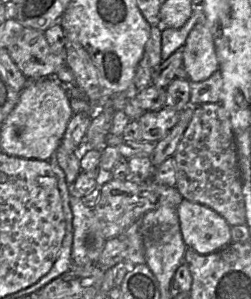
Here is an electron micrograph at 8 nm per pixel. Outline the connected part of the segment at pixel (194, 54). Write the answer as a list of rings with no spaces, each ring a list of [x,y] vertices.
[[[203,18],[196,23],[182,46],[183,64],[188,80],[201,82],[219,71],[212,34]]]

